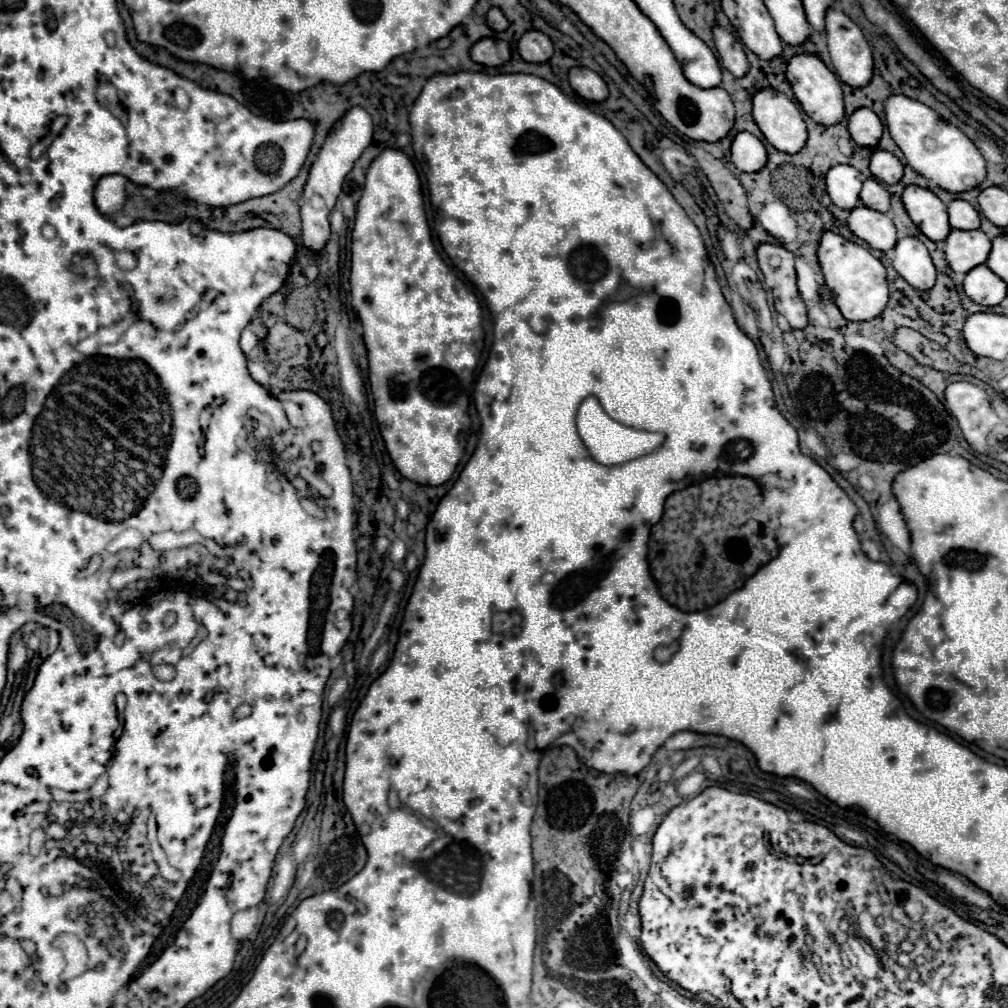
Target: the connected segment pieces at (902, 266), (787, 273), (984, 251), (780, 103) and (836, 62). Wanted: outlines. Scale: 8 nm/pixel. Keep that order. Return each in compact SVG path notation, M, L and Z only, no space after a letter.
M902 238L894 248L896 272L914 288L928 290L936 284L936 268L926 246L918 238Z
M762 244L758 248L758 264L764 274L764 282L772 292L776 310L786 316L794 330L806 328L808 316L796 288L794 254L780 244Z
M952 230L944 242L944 252L950 268L958 274L970 272L988 260L992 240L982 230Z
M774 88L760 90L752 98L752 114L766 140L780 152L796 154L808 140L806 122L798 106Z
M834 8L826 14L826 42L832 66L840 80L852 88L864 88L872 80L872 50L862 30Z

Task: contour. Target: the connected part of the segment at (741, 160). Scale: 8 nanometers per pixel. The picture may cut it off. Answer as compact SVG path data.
M740 132L732 142L732 164L742 172L758 172L766 166L766 148L750 132Z

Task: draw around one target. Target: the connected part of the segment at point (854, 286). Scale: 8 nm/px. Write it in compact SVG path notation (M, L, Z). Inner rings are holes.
M824 232L818 248L818 262L824 272L826 286L834 294L834 304L846 320L860 322L876 318L888 304L888 282L886 268L876 260L868 248L846 240L836 232Z

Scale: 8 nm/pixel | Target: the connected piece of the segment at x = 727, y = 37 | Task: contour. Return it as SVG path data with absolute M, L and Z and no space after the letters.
M716 26L714 28L714 42L718 48L718 54L722 58L722 64L728 72L732 72L736 78L744 76L748 72L748 58L744 54L742 42L730 34L728 30Z

